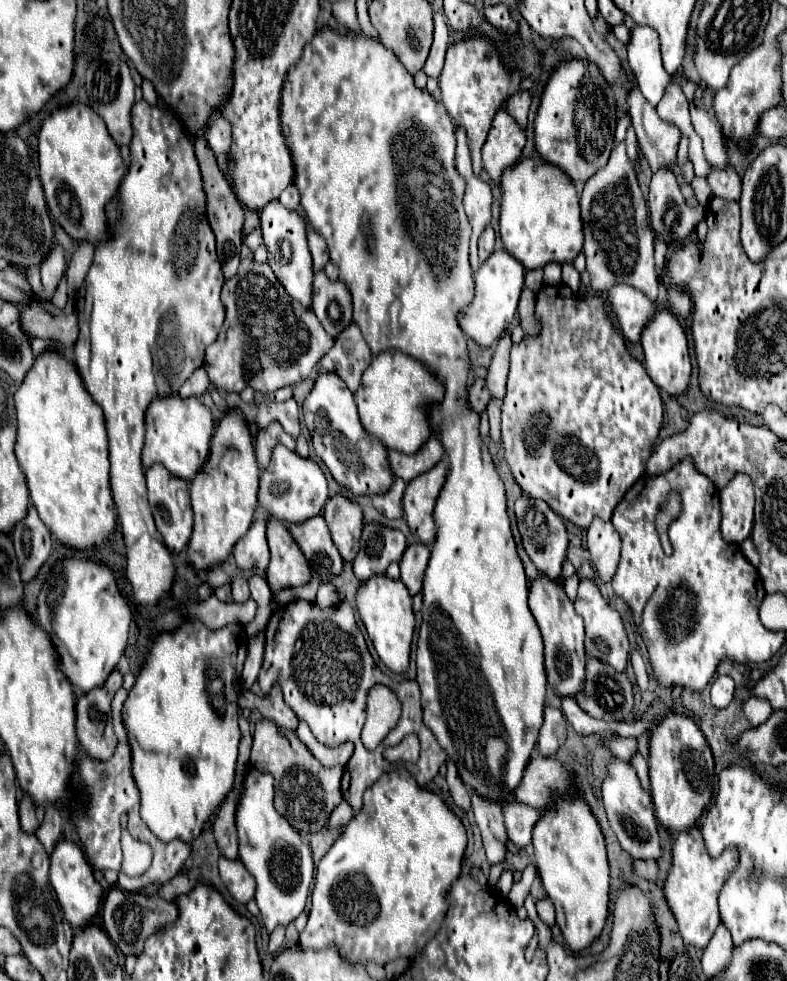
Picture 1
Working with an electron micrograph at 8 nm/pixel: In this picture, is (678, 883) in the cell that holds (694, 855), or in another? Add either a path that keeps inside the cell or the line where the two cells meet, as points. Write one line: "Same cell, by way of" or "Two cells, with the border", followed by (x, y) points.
Same cell, by way of (687, 882)

